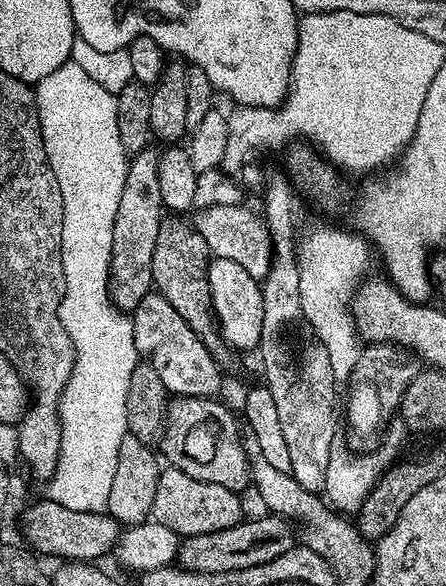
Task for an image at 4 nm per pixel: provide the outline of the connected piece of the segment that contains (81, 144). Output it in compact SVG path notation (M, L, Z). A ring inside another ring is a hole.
M67 62L53 73L47 73L47 77L35 85L35 98L45 152L57 178L59 193L63 193L61 256L65 288L57 312L75 352L73 368L57 406L61 414L61 444L57 468L47 480L47 498L64 505L66 509L76 509L79 513L107 512L111 477L115 477L115 461L119 461L119 445L123 445L123 437L129 430L127 389L131 373L139 361L133 336L133 320L123 313L109 294L111 233L115 225L115 209L119 209L119 196L123 194L127 154L116 125L115 95L89 77L79 65Z

